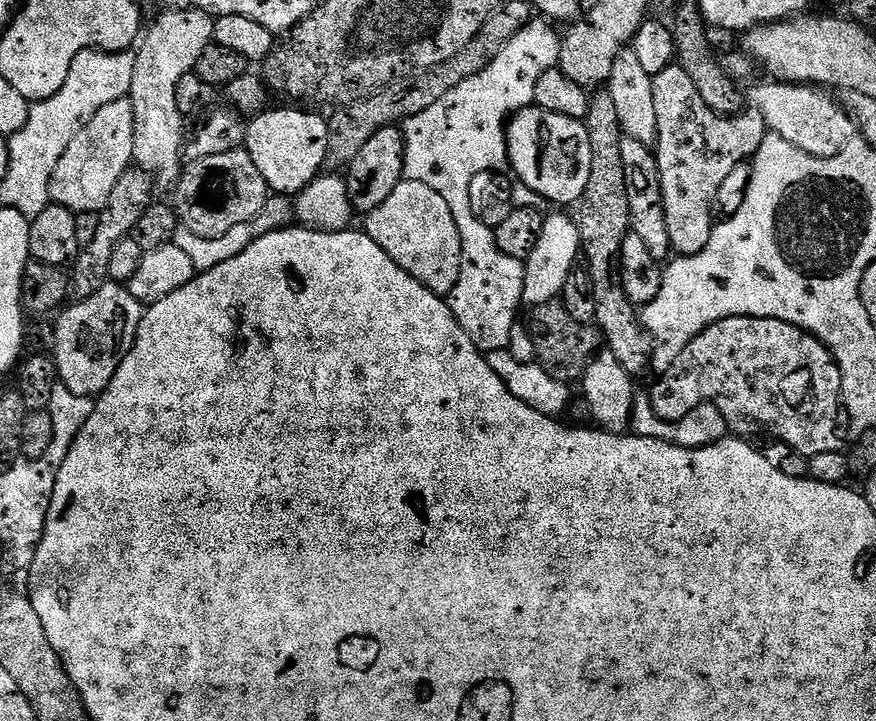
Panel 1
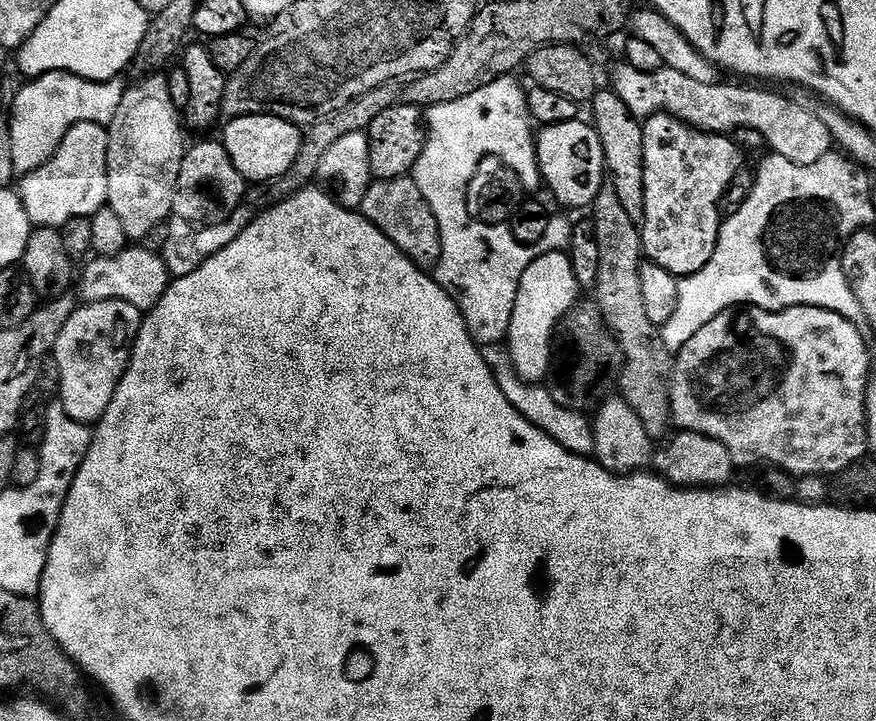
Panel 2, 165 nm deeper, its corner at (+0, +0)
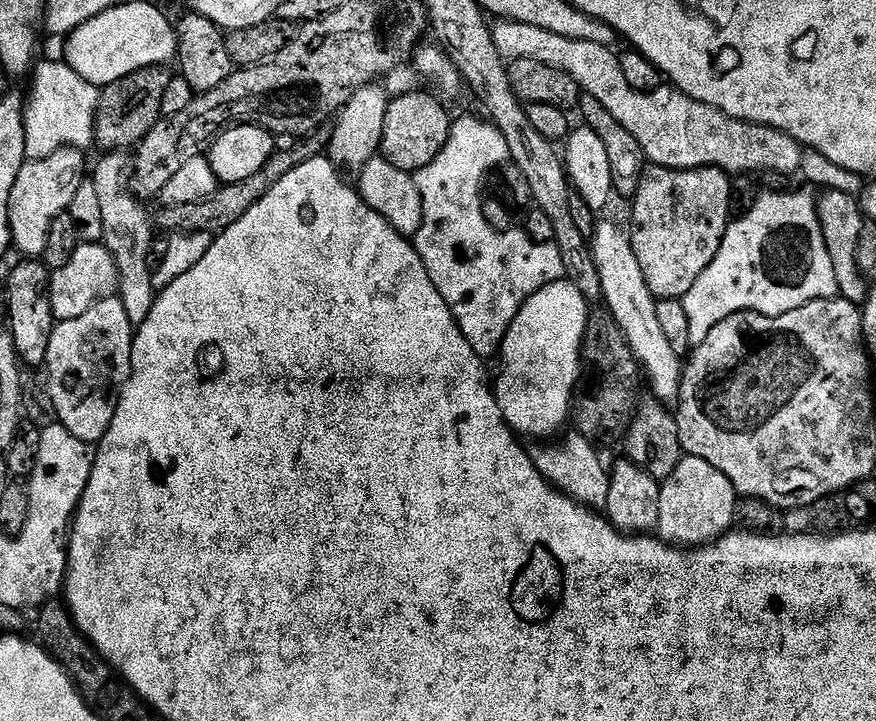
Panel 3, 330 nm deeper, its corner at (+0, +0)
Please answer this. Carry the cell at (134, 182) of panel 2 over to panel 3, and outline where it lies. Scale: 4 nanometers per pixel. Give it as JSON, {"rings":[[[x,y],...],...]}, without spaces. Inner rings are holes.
{"rings":[[[117,150],[101,155],[101,160],[96,164],[96,173],[91,173],[94,190],[98,190],[98,199],[102,205],[102,226],[104,227],[103,245],[114,258],[120,271],[120,291],[118,298],[126,306],[126,318],[130,318],[133,326],[146,322],[152,309],[154,289],[151,286],[153,269],[148,267],[148,255],[154,235],[154,216],[144,209],[145,201],[137,196],[130,187],[130,156],[127,151]]]}

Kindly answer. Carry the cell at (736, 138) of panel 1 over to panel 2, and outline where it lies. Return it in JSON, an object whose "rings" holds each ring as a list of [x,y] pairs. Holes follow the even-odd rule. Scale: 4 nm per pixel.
{"rings":[[[668,112],[643,121],[646,206],[640,228],[644,256],[677,278],[693,276],[710,258],[720,237],[720,203],[744,164],[745,153],[724,134],[700,132]]]}

